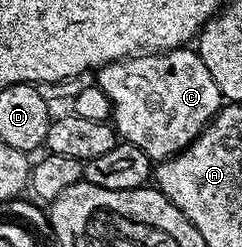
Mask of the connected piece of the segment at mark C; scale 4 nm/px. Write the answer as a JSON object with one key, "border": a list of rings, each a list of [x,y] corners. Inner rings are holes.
{"border":[[[175,49],[165,52],[166,68],[162,71],[162,79],[134,79],[131,83],[105,84],[106,96],[112,104],[112,126],[125,142],[136,145],[136,149],[144,149],[151,161],[173,159],[185,147],[189,147],[215,115],[224,106],[222,90],[212,81],[212,73],[204,65],[204,61],[194,49]]]}

